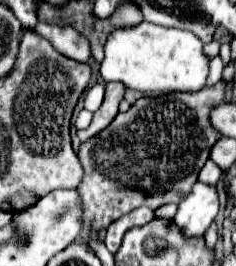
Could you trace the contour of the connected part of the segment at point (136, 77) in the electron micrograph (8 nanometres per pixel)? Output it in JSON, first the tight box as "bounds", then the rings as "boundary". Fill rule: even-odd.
{"bounds":[99,22,209,96],"boundary":[[[141,22],[131,28],[117,28],[109,34],[99,72],[105,82],[121,82],[146,96],[166,96],[174,92],[201,90],[209,74],[209,60],[195,34]]]}

